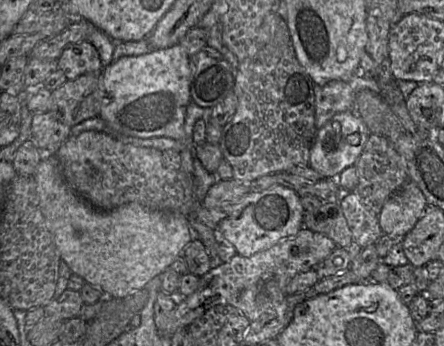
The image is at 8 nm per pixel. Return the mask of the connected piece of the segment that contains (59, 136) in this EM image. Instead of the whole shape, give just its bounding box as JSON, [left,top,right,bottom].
[31,112,71,159]

